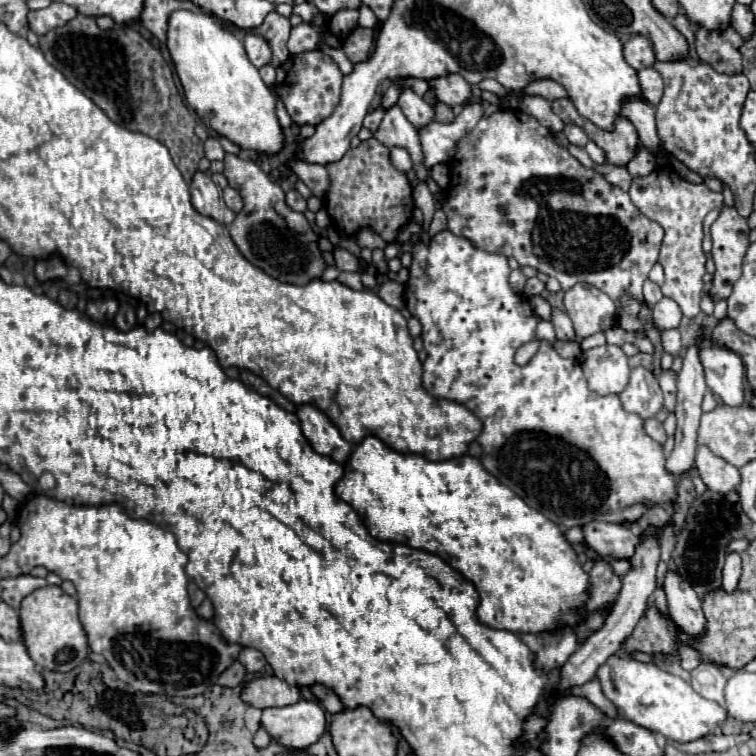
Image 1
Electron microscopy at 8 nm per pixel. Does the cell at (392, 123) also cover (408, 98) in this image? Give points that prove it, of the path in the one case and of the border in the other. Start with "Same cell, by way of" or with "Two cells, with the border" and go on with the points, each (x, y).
Two cells, with the border (397, 104), (400, 105), (400, 109), (408, 118), (408, 121), (418, 130)

